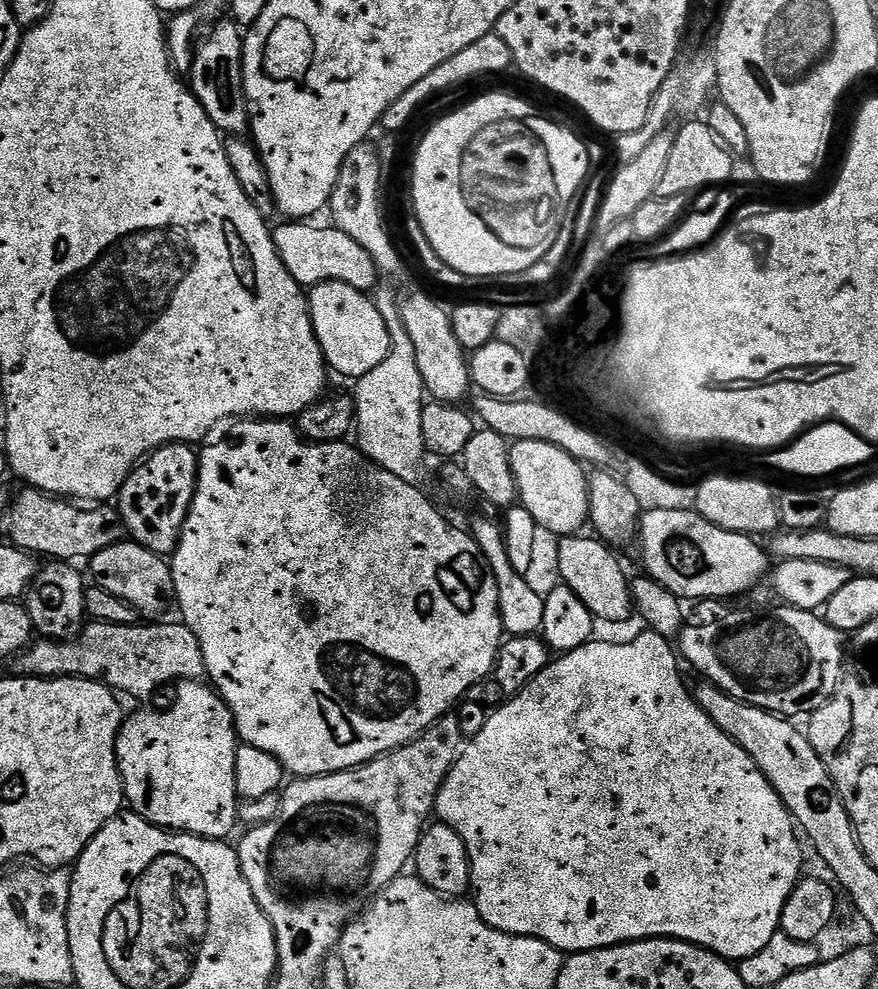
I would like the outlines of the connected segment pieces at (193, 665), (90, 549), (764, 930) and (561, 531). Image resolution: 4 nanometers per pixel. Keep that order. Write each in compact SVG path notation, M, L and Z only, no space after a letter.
M92 622L76 639L40 638L15 657L15 671L21 676L82 676L86 680L101 680L117 693L129 692L132 696L148 696L163 684L200 680L205 671L198 638L194 638L194 634L182 622L160 623L164 622Z
M31 486L14 496L16 521L12 524L11 543L37 557L50 556L53 561L76 562L79 556L90 558L106 546L114 546L125 539L124 519L112 506L81 506L68 498L41 492Z
M644 630L644 633L637 640L628 640L625 644L611 644L608 640L593 638L587 644L578 646L578 650L570 650L557 655L529 684L524 685L524 688L517 696L513 696L505 704L499 705L493 711L496 713L477 730L476 737L473 740L471 737L463 745L460 755L457 756L454 762L454 766L448 771L448 777L442 782L442 786L438 790L434 812L439 823L453 828L462 838L462 842L466 842L468 861L472 867L472 887L470 892L473 897L476 895L474 903L482 914L482 918L494 930L505 932L511 936L538 938L542 942L554 946L561 954L612 948L615 944L628 944L632 940L655 940L657 938L685 940L688 944L697 944L700 948L709 948L715 956L720 956L723 960L729 962L739 962L758 954L758 950L763 950L770 943L770 938L774 938L774 934L780 931L782 910L786 906L790 894L802 879L800 871L804 868L805 845L798 835L795 820L788 813L788 807L784 805L782 798L766 778L766 774L762 774L762 770L758 770L754 758L750 758L750 754L746 754L746 750L742 750L742 746L738 746L738 742L734 742L726 734L722 734L722 730L718 730L715 722L697 706L695 695L690 691L690 688L684 685L684 680L680 677L681 661L673 649L673 653L668 649L668 644L670 644L669 637L651 630Z
M515 441L510 448L518 500L533 515L539 527L563 538L575 536L589 523L588 476L581 461L550 442Z

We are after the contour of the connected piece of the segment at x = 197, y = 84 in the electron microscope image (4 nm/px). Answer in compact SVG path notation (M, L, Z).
M231 18L211 25L208 37L199 41L192 58L190 87L206 114L228 136L240 136L250 128L248 99L244 89L244 36L241 25Z

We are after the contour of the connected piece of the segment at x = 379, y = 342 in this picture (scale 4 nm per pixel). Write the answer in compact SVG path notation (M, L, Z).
M337 280L326 284L317 284L311 289L308 308L312 311L312 325L316 331L318 342L324 351L325 361L333 373L340 376L359 378L374 370L391 352L392 338L382 314L379 313L375 299L367 292L354 290L354 286L343 284Z

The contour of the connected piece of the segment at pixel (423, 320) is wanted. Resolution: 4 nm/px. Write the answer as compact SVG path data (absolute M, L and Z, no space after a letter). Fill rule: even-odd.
M416 292L411 296L412 293L403 301L401 315L405 329L417 348L418 370L421 371L427 395L436 402L460 404L468 388L473 387L473 382L468 372L469 357L454 334L451 315L443 312L424 292Z

